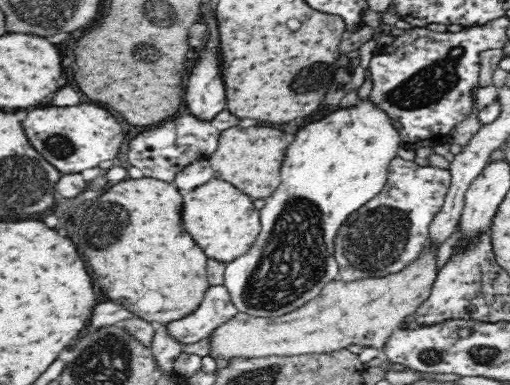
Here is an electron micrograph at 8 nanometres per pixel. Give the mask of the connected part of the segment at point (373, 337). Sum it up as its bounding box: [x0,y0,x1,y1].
[211,238,438,358]

